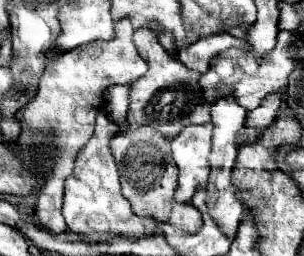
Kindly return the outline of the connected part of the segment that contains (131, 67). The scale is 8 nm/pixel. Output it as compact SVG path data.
M127 20L115 24L115 38L111 42L93 42L65 56L57 56L57 60L49 60L45 72L39 80L37 96L27 104L23 118L31 132L47 136L47 155L52 156L54 165L47 174L45 186L39 190L37 200L37 218L45 230L61 234L67 230L67 224L61 214L63 206L64 182L72 174L78 152L93 136L95 116L91 116L91 108L99 110L103 100L103 90L111 84L133 84L147 72L147 62L137 54L133 44L133 27Z

